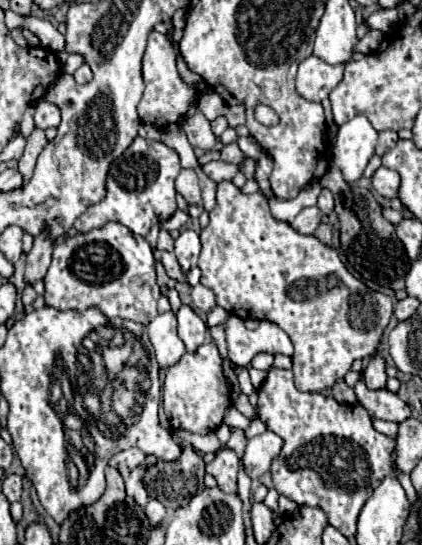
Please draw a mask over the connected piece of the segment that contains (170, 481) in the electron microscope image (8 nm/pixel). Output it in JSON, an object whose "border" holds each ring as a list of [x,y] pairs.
{"border":[[[181,447],[181,455],[175,461],[159,461],[145,469],[143,485],[149,497],[161,501],[167,509],[187,505],[187,501],[203,491],[205,463],[193,451],[193,447]]]}

